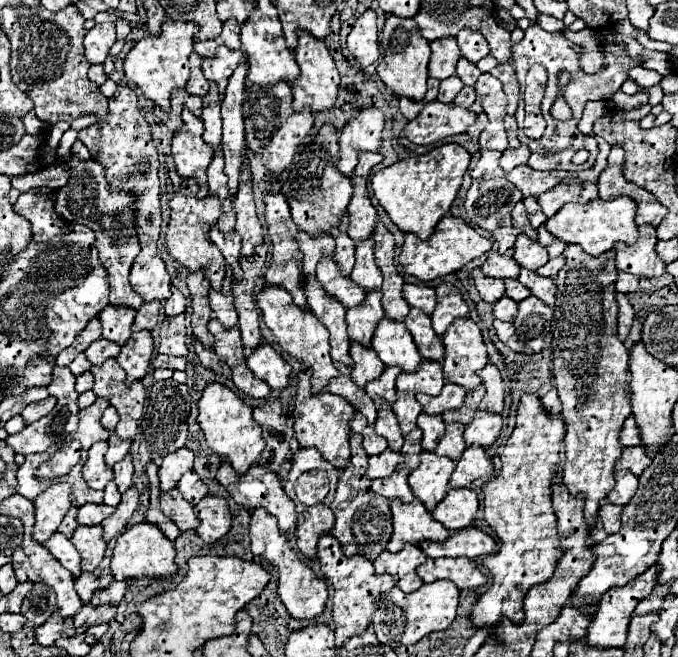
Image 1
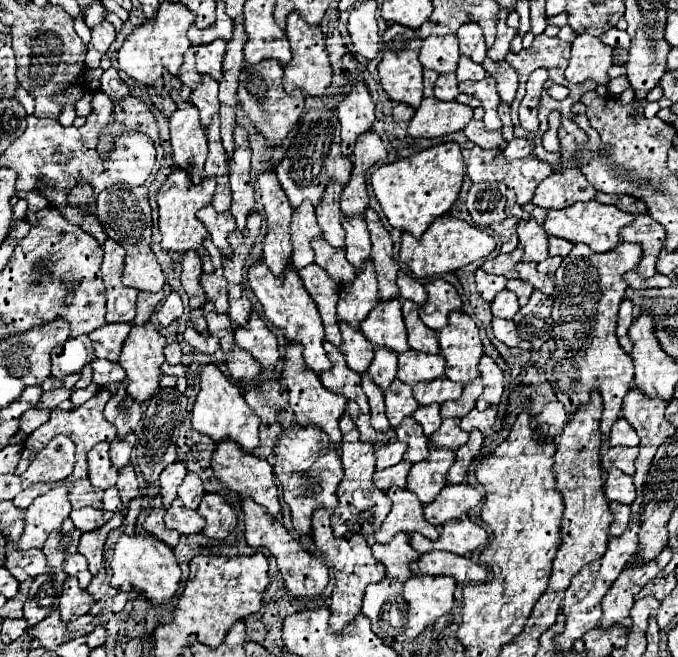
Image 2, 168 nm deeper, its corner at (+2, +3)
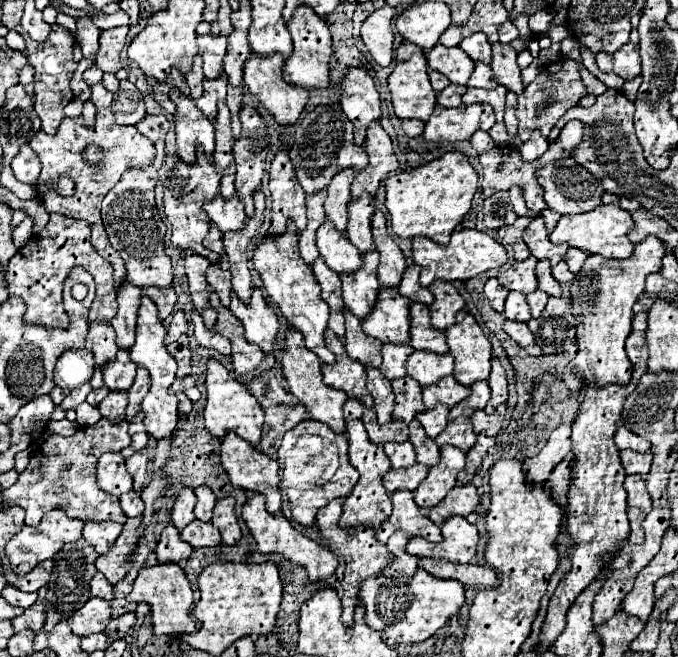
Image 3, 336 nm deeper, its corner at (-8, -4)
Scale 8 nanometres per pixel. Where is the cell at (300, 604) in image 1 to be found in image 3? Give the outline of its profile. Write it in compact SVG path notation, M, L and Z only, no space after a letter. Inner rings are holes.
M261 494L249 496L249 500L243 506L243 514L241 516L243 516L245 524L249 526L249 530L251 530L253 538L255 538L261 554L277 552L277 554L285 556L289 562L303 566L305 572L307 572L307 580L309 582L321 582L321 580L327 580L329 576L335 574L335 570L337 570L337 556L331 550L327 550L325 546L321 546L315 540L311 540L311 538L303 536L301 532L297 532L283 514L271 516L265 510L265 498Z

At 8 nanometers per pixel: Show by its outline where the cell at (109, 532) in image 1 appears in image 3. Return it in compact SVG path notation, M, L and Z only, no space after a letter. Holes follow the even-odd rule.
M141 450L127 458L127 470L133 476L133 490L139 494L145 488L145 478L147 478L147 450Z

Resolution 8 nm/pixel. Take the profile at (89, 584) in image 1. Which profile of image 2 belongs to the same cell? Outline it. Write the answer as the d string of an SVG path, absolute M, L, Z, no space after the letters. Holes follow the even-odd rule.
M99 571L99 575L93 577L87 593L93 595L97 601L107 599L107 597L115 597L115 595L119 593L119 590L113 589L113 587L109 585L109 581L111 581L111 571Z

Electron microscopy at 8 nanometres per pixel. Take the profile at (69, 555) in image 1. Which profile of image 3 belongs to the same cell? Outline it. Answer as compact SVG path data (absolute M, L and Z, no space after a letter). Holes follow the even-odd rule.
M97 572L95 578L91 580L91 594L105 598L105 600L111 600L113 598L113 586L103 578L103 574Z

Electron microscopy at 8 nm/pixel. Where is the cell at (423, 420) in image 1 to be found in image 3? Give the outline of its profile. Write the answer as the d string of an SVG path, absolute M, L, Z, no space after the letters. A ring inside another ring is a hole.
M437 404L435 408L417 414L417 420L421 422L429 438L437 438L447 426L447 414L449 414L449 408L443 404Z

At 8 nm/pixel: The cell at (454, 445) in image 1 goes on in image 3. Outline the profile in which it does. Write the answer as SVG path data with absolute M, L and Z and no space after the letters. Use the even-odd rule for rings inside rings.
M459 416L457 420L447 424L447 428L435 438L435 442L437 442L437 446L451 444L451 446L461 448L463 452L469 452L473 448L473 444L477 442L477 436L473 432L471 420L465 416Z

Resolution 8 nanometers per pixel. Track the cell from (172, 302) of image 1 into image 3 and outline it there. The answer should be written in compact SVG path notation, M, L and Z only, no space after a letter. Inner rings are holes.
M177 310L177 312L171 316L171 324L169 324L165 342L171 344L171 342L175 342L175 340L177 340L181 334L185 334L185 332L187 332L187 320L185 320L185 314L183 314L183 310Z

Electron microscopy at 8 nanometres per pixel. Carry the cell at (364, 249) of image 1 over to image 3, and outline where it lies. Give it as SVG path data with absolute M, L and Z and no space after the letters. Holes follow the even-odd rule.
M363 194L357 200L349 202L349 224L347 224L347 236L351 244L361 252L367 254L375 250L375 242L371 238L371 216L375 212L373 198L369 194Z

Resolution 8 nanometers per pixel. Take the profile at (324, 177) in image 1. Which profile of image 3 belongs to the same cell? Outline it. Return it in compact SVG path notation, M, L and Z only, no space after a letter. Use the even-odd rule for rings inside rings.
M339 104L317 106L299 122L293 138L293 146L289 150L289 158L293 162L295 176L305 190L307 196L327 190L331 178L339 174L339 170L363 170L367 166L367 154L363 148L353 144L353 124L343 114Z

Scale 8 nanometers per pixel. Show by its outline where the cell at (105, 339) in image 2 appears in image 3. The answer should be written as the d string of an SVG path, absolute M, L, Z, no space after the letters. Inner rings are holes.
M117 350L115 362L107 362L107 366L101 366L105 376L105 386L109 390L127 390L133 384L135 368L129 360L129 350Z

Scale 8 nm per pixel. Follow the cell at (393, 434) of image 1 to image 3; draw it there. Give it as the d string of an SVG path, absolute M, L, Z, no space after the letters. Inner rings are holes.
M373 366L367 368L367 390L375 400L375 412L379 424L391 422L391 412L393 412L393 390L391 382Z

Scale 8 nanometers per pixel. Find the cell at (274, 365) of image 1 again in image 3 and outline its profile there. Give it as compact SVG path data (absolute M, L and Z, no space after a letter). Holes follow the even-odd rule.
M259 288L253 290L251 302L247 306L235 294L231 294L231 306L229 308L241 320L241 324L245 328L247 342L259 346L265 354L271 354L275 350L279 322L277 322L273 308L267 306L261 290Z

